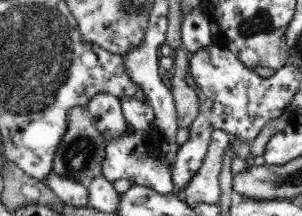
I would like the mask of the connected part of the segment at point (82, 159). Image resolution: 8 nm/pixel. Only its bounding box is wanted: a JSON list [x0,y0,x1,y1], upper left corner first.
[52,108,106,183]

